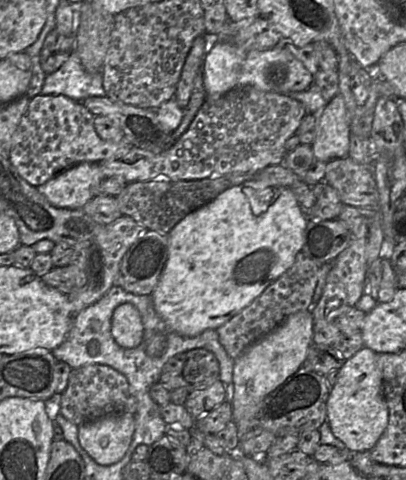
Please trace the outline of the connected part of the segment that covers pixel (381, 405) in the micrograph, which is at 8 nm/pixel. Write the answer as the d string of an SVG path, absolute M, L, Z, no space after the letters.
M364 346L343 364L337 382L330 389L327 421L334 436L341 440L351 453L373 449L389 421L389 409L384 397L378 353Z

